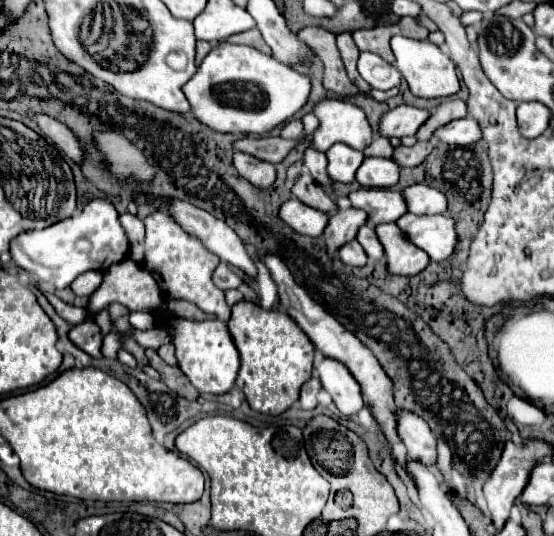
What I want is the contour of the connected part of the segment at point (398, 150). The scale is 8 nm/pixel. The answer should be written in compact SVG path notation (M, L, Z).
M415 143L413 147L403 147L397 145L393 151L393 161L399 167L417 167L419 163L425 161L425 157L433 151L433 143Z

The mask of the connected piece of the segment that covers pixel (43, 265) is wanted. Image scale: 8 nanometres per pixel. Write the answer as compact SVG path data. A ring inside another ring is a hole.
M93 199L65 221L59 221L41 231L19 233L11 241L11 259L21 269L29 273L33 271L43 279L47 279L49 267L49 281L55 285L55 289L65 289L77 275L85 271L107 271L111 263L119 263L127 257L129 241L117 217L119 213L107 199Z

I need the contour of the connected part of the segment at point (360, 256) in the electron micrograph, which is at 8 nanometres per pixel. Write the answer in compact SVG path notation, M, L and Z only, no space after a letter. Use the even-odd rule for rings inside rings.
M353 239L351 243L345 243L345 245L337 251L337 255L339 255L339 259L341 259L345 265L349 265L349 267L361 267L361 265L365 265L365 261L367 261L367 255L365 255L365 251L363 251L363 247L359 245L357 239Z

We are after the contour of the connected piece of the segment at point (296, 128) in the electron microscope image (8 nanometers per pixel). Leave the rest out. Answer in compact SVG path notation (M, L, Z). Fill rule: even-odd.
M297 119L289 121L289 123L283 127L281 137L283 137L283 139L299 139L299 137L303 137L303 121L297 121Z

